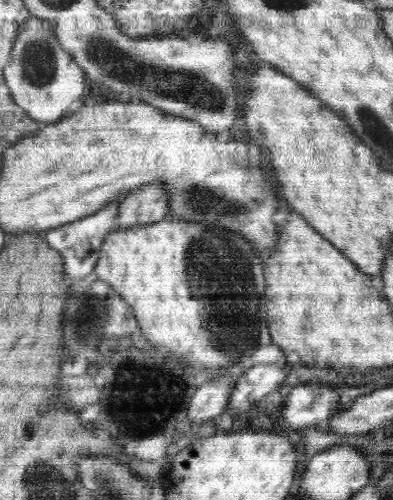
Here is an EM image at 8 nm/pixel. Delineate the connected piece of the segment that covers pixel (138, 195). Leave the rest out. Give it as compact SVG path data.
M159 180L132 190L120 203L115 228L132 228L160 222L168 212L167 192Z

